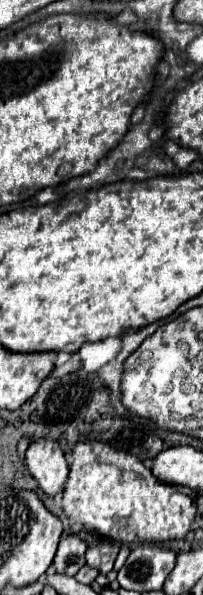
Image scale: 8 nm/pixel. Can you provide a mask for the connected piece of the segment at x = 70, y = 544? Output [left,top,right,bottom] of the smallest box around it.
[54,534,86,576]

